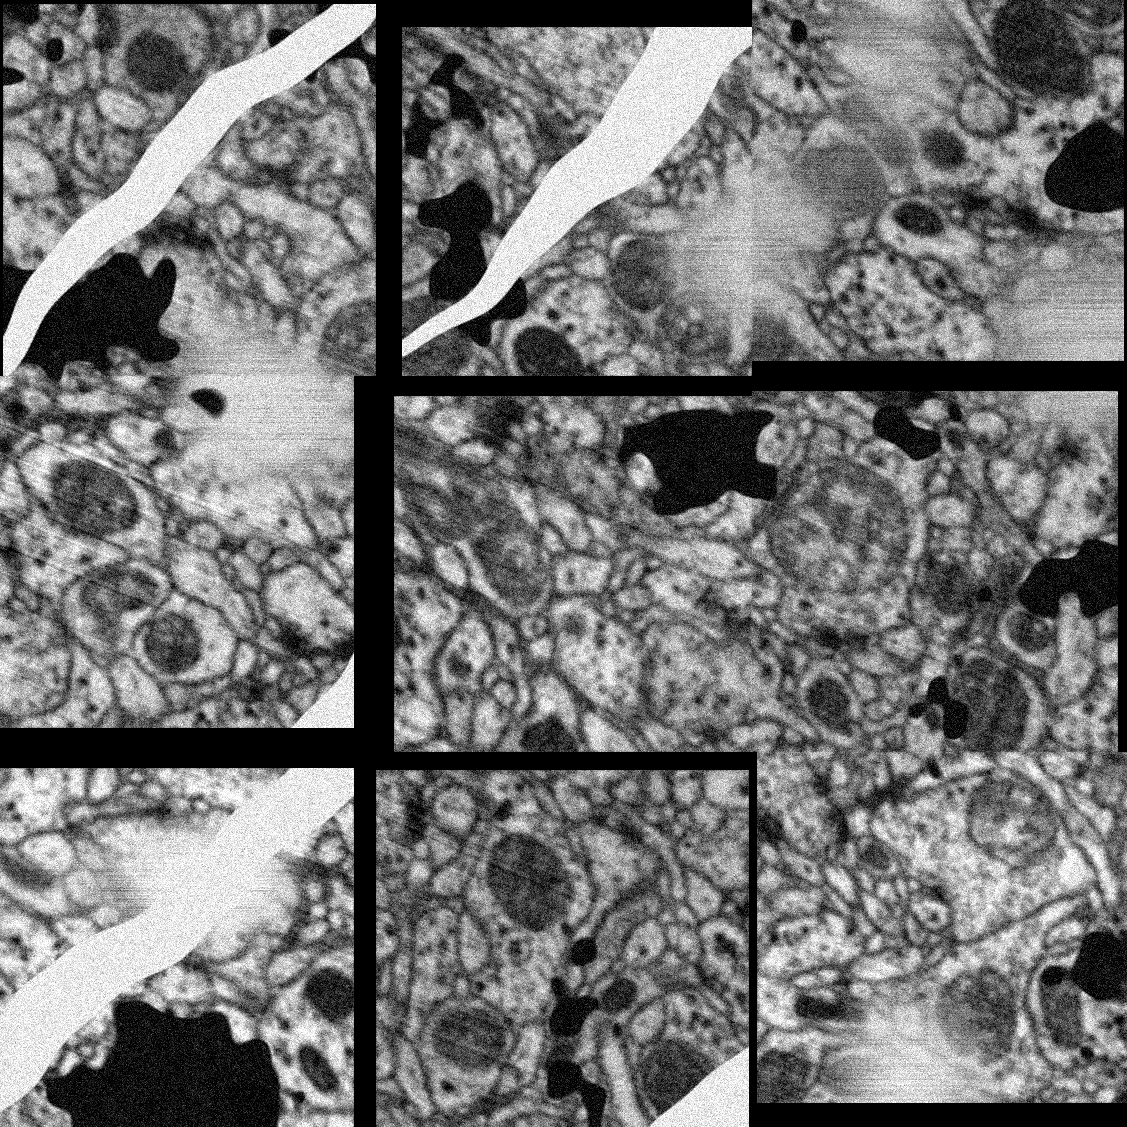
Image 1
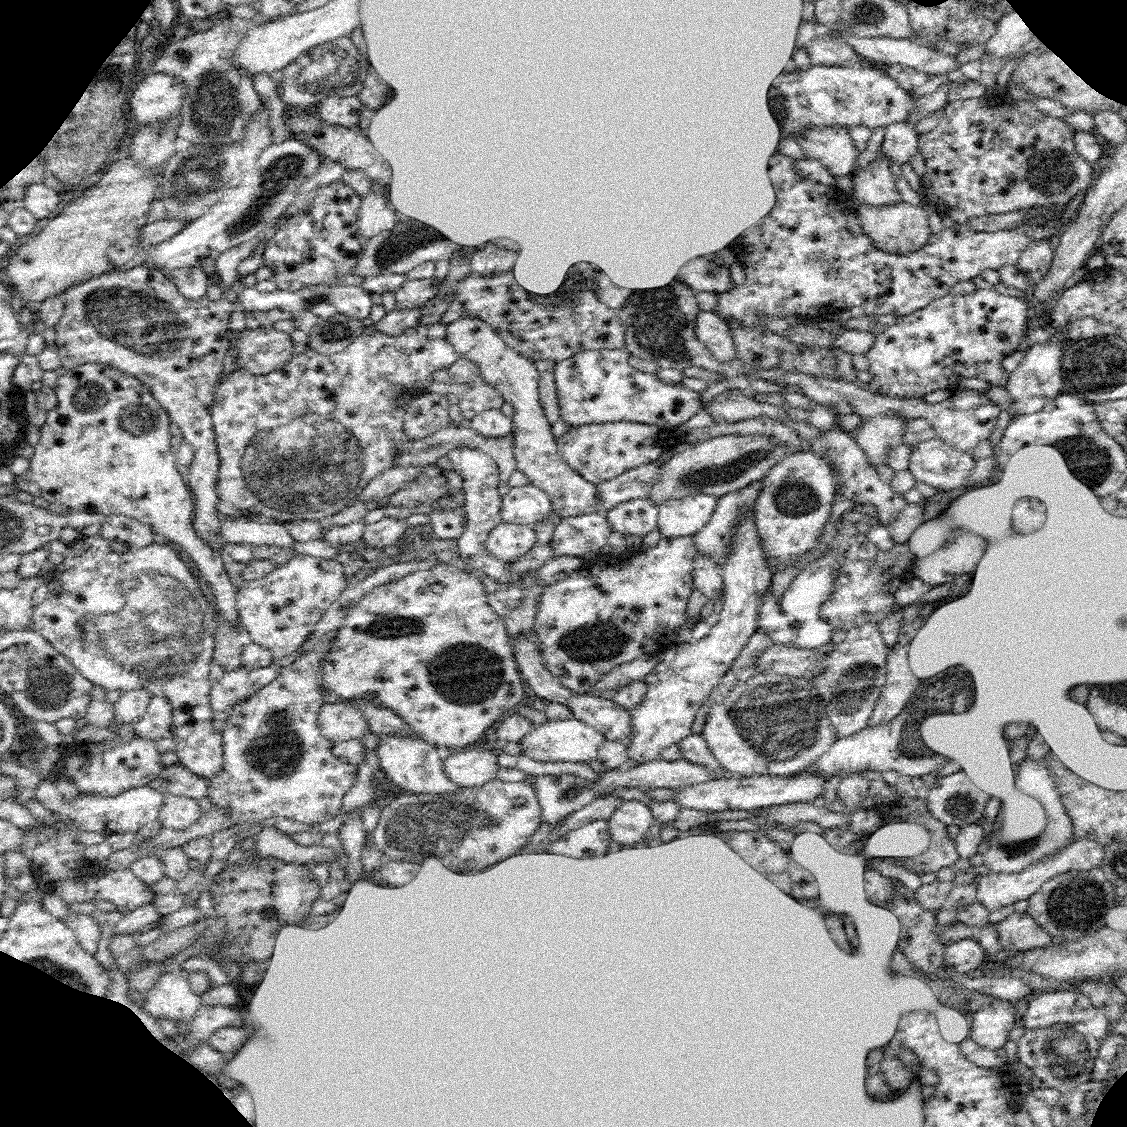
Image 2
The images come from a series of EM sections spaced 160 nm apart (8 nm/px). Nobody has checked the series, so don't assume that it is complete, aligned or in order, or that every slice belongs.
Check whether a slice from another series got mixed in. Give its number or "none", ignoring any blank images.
none

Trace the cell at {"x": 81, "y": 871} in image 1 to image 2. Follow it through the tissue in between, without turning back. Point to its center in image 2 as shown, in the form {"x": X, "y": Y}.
{"x": 636, "y": 518}

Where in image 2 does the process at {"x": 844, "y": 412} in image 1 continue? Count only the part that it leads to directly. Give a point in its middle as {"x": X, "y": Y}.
{"x": 231, "y": 688}

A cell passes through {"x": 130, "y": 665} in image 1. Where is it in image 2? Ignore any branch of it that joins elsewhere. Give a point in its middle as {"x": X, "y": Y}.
{"x": 788, "y": 660}

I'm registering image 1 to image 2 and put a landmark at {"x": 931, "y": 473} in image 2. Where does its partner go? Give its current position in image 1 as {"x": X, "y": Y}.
{"x": 1020, "y": 265}

